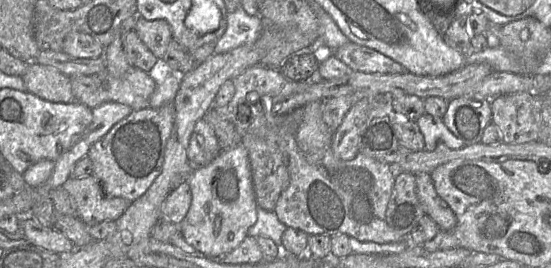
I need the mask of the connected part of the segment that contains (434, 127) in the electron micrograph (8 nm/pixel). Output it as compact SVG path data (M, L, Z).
M424 113L416 123L424 136L426 151L434 151L439 144L444 144L449 149L465 147L464 142L457 138L438 116Z

